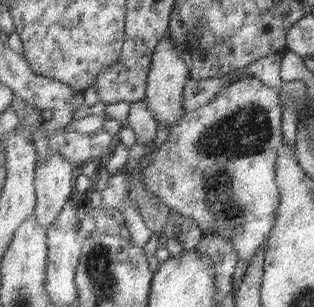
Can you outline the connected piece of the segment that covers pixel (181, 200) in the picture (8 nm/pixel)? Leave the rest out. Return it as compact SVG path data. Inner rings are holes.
M256 77L238 79L222 89L213 101L185 112L169 131L168 139L152 153L152 160L141 159L146 189L172 212L195 219L201 229L225 236L235 244L241 261L254 258L278 221L277 211L281 203L277 182L278 153L283 145L281 117L285 100L279 87L267 87Z

